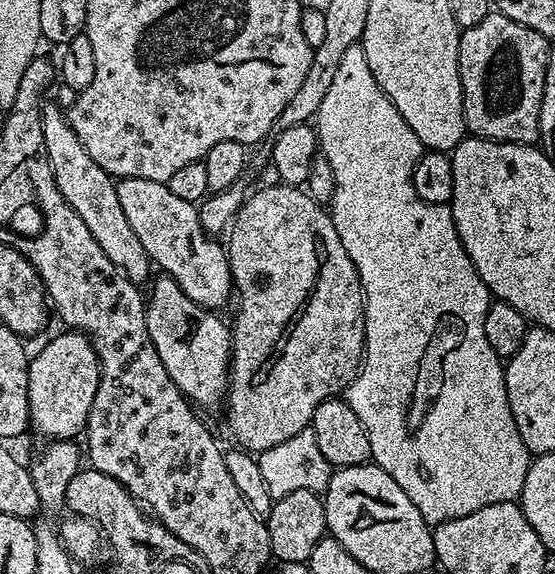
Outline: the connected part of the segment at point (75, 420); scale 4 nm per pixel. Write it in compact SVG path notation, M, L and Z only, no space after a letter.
M62 330L38 353L29 357L28 402L30 403L30 428L38 436L50 436L54 440L74 440L83 435L86 419L92 410L92 398L96 398L98 380L102 376L102 365L98 352L86 335L77 330Z

